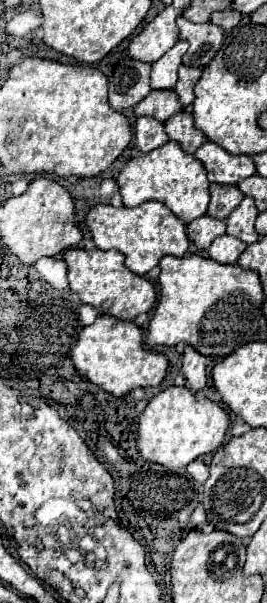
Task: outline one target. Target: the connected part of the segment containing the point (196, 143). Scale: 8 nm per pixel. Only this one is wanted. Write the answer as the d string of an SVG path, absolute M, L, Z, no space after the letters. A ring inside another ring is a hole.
M188 111L172 115L168 121L164 121L164 129L170 141L176 141L188 155L194 153L206 141L206 137L198 129L194 129L194 119Z

